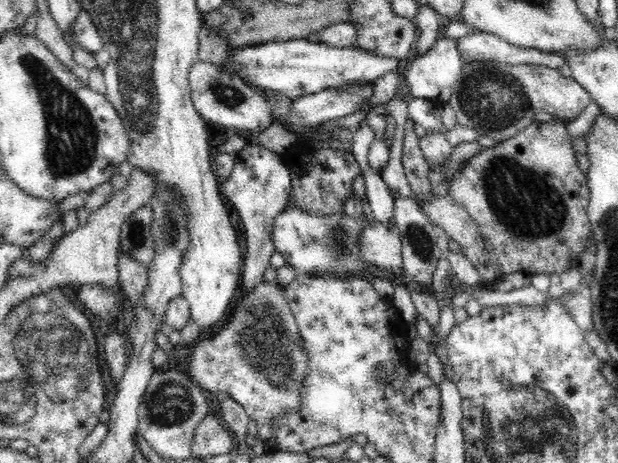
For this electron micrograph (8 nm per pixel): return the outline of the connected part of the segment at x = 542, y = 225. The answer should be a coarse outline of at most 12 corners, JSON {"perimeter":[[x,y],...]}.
{"perimeter":[[563,121],[451,175],[488,265],[561,274],[589,246],[590,189]]}

